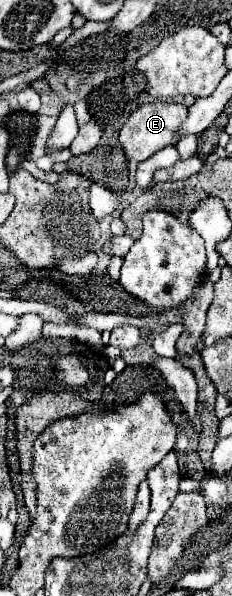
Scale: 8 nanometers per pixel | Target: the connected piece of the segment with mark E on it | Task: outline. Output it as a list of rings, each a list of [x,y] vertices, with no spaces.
[[[146,102],[146,104],[138,106],[138,110],[130,114],[130,118],[126,120],[126,124],[120,130],[120,144],[124,146],[126,160],[138,164],[142,160],[150,158],[154,152],[162,150],[164,146],[176,144],[180,138],[178,128],[186,120],[186,116],[188,116],[188,108],[178,102]]]

